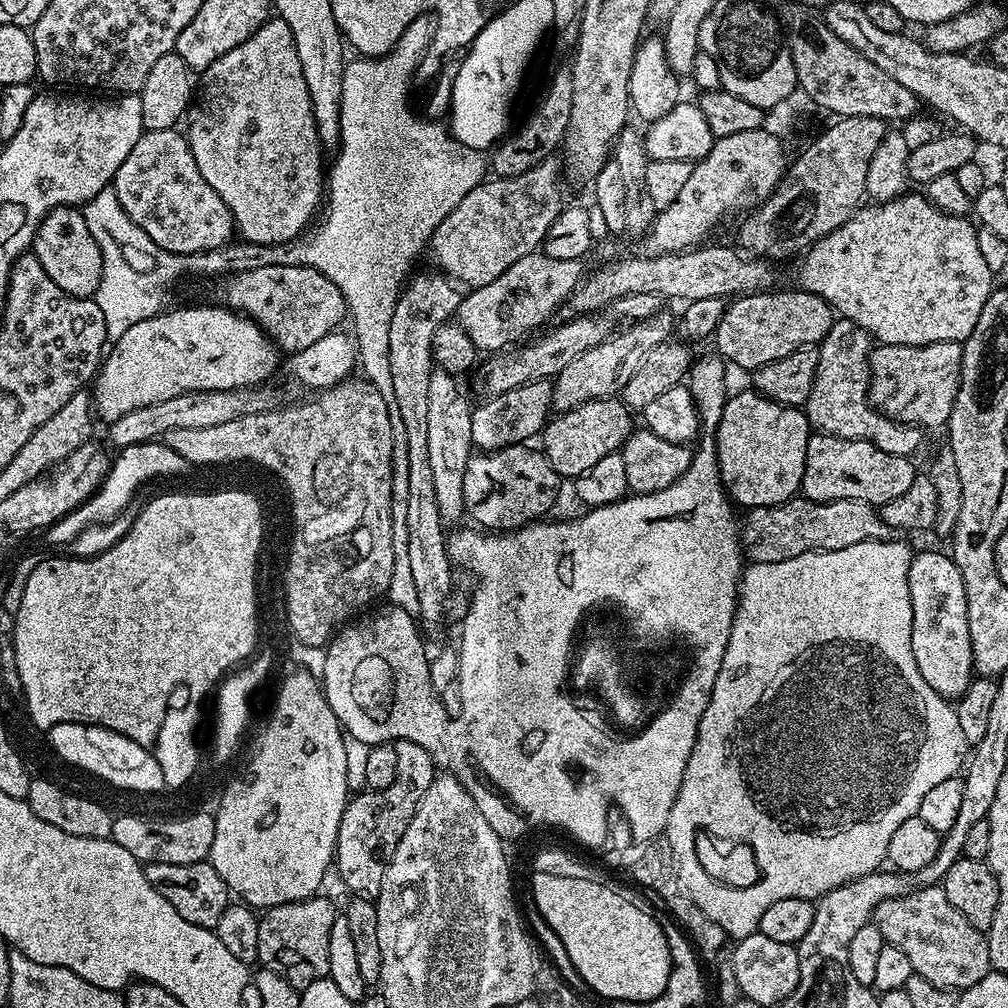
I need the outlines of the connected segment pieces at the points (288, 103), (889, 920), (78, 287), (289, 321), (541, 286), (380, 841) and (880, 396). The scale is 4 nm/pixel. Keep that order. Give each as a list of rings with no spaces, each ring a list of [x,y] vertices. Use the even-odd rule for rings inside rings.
[[[279,18],[265,20],[263,26],[255,34],[246,38],[246,42],[242,42],[242,46],[234,46],[234,50],[222,54],[222,58],[210,62],[210,66],[203,69],[201,76],[204,77],[201,80],[199,77],[198,95],[186,113],[188,145],[194,154],[194,162],[198,162],[198,170],[202,170],[202,178],[206,178],[206,182],[210,182],[214,190],[218,190],[218,198],[226,202],[239,239],[250,243],[276,244],[301,235],[313,223],[312,215],[315,214],[316,207],[318,207],[317,212],[321,207],[322,191],[326,186],[326,164],[324,166],[324,160],[320,157],[322,145],[310,106],[310,90],[306,90],[306,78],[302,78],[302,62],[298,62],[298,50],[294,50],[294,34],[290,34],[290,26],[286,26],[286,22]]]
[[[943,887],[918,888],[893,900],[884,900],[874,909],[874,923],[882,930],[884,943],[898,946],[906,958],[910,958],[913,973],[926,982],[934,982],[934,986],[949,990],[963,990],[974,986],[974,982],[982,982],[986,974],[993,971],[990,962],[987,935],[981,929],[970,926],[954,906],[950,906],[950,898],[946,898]]]
[[[61,206],[47,212],[44,221],[36,227],[31,251],[42,262],[42,270],[54,278],[55,284],[62,286],[66,294],[92,298],[102,282],[102,252],[86,226],[83,211],[76,206]]]
[[[307,264],[263,266],[231,273],[224,281],[223,303],[252,320],[284,354],[314,346],[318,338],[326,338],[326,334],[337,331],[348,316],[348,304],[342,298],[342,290]]]
[[[543,254],[518,258],[506,274],[494,278],[494,282],[486,282],[486,286],[471,289],[461,299],[454,315],[459,328],[477,350],[488,352],[484,354],[496,354],[515,345],[527,332],[535,333],[535,328],[544,323],[559,304],[561,307],[567,301],[585,275],[584,263],[583,259],[559,260]]]
[[[398,740],[394,746],[398,757],[398,778],[394,778],[386,790],[360,790],[357,796],[355,793],[349,799],[338,826],[334,872],[340,875],[341,882],[352,894],[360,898],[372,898],[379,892],[382,878],[386,878],[386,866],[402,834],[406,834],[406,826],[410,826],[410,818],[414,818],[414,810],[418,810],[422,794],[430,790],[430,782],[434,782],[438,775],[436,761],[418,744]]]
[[[958,340],[922,346],[877,343],[868,358],[868,398],[873,408],[903,424],[915,424],[924,430],[943,429],[960,389],[963,353]]]

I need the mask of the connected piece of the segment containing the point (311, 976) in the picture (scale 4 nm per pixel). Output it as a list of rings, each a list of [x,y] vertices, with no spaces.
[[[324,894],[267,909],[258,926],[259,963],[264,966],[280,963],[283,975],[296,986],[310,986],[315,980],[325,979],[330,970],[330,926],[334,926],[337,915],[338,908]]]

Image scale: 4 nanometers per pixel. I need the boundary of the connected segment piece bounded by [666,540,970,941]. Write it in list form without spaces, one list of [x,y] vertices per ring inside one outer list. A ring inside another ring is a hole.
[[[867,540],[857,542],[854,546],[846,546],[846,550],[807,552],[798,554],[798,558],[786,558],[786,562],[749,563],[743,569],[736,602],[736,617],[732,623],[730,638],[722,654],[718,678],[714,678],[710,702],[702,714],[702,722],[698,722],[694,750],[690,754],[690,762],[686,762],[686,774],[682,774],[682,786],[670,810],[666,829],[666,843],[672,851],[672,860],[677,864],[677,874],[680,875],[685,891],[701,908],[702,913],[716,922],[733,941],[746,938],[759,929],[760,919],[762,914],[766,914],[766,910],[748,908],[764,906],[758,904],[746,906],[744,900],[752,902],[768,900],[756,898],[762,892],[768,892],[766,888],[782,884],[782,898],[802,898],[815,902],[830,890],[877,871],[887,861],[890,838],[894,835],[894,830],[898,830],[898,826],[902,826],[906,818],[919,813],[922,798],[926,798],[926,793],[933,786],[946,782],[946,778],[951,776],[960,776],[970,755],[970,745],[962,735],[962,726],[958,726],[955,707],[949,701],[943,700],[937,692],[930,690],[926,678],[922,678],[918,670],[918,662],[914,662],[914,650],[910,646],[912,607],[908,585],[910,562],[914,552],[906,545],[896,543],[887,540]],[[700,824],[716,832],[741,836],[745,844],[754,846],[764,866],[766,875],[764,885],[746,892],[731,891],[725,887],[716,888],[716,884],[706,879],[704,872],[696,868],[696,856],[692,856],[692,828]]]

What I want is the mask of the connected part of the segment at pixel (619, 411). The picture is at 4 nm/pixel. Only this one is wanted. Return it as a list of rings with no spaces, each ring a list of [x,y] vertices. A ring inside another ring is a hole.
[[[609,398],[606,400],[591,400],[571,408],[569,412],[553,415],[542,429],[544,457],[554,466],[561,478],[581,476],[594,462],[606,458],[606,454],[620,452],[628,437],[634,431],[632,425],[633,413],[624,405],[623,399]]]

